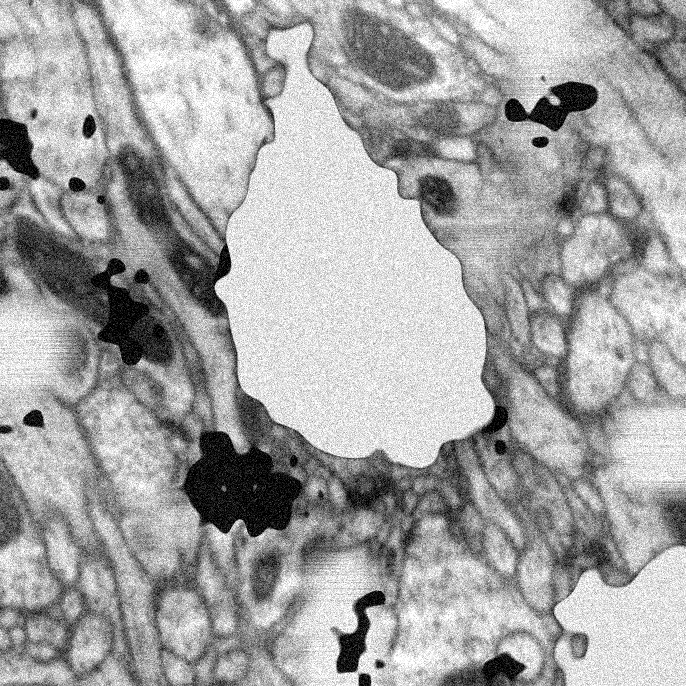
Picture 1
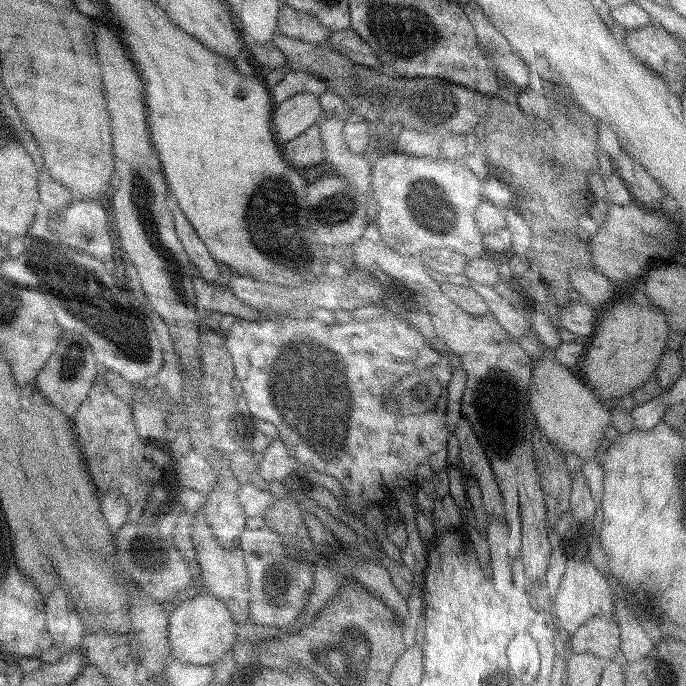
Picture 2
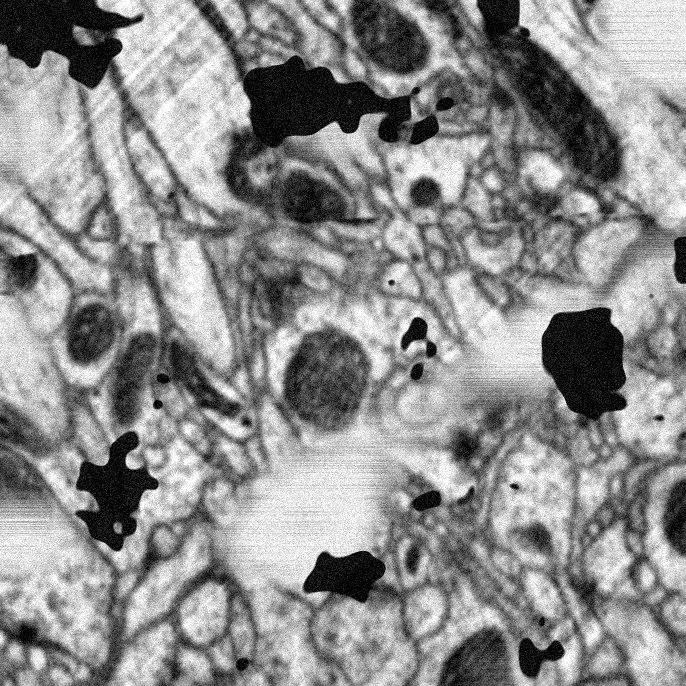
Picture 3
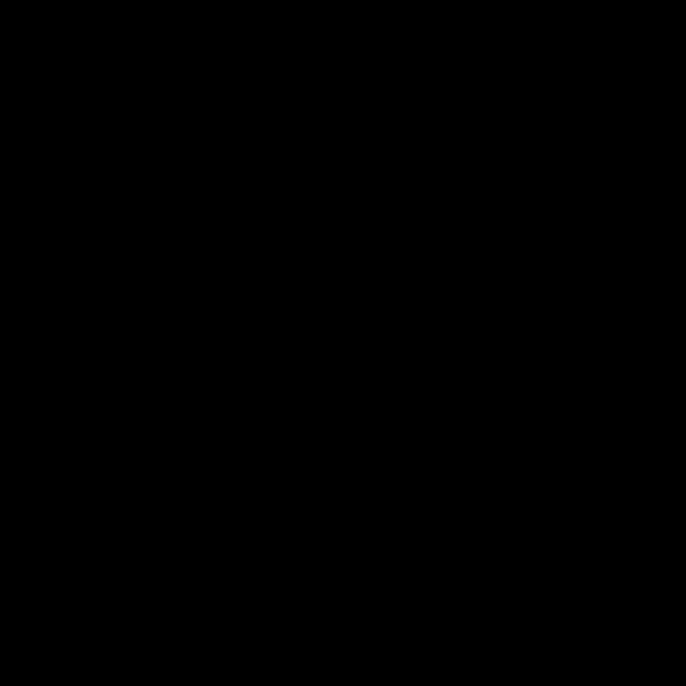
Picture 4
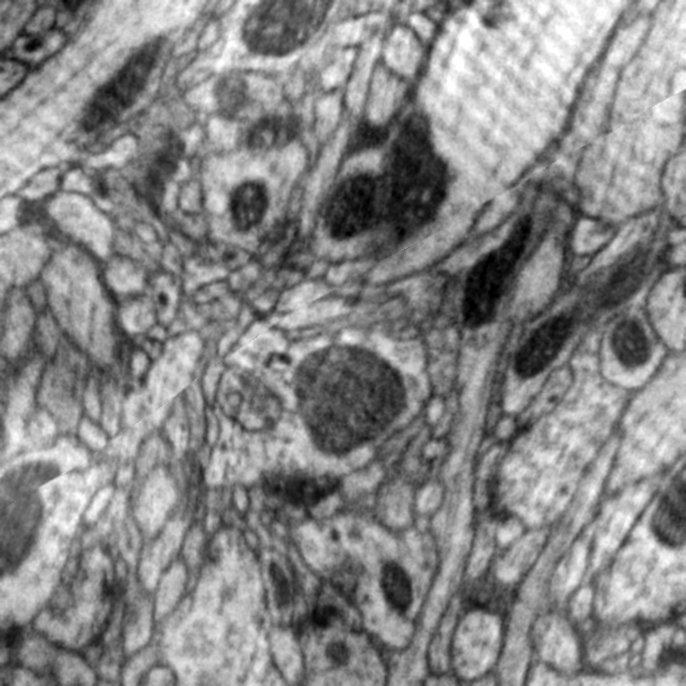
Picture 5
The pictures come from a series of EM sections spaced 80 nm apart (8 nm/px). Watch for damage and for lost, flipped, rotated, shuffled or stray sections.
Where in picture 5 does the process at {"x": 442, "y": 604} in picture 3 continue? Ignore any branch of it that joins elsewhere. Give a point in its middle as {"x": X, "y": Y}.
{"x": 286, "y": 653}

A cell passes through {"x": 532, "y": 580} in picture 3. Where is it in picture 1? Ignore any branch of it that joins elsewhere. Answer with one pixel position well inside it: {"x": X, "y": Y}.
{"x": 499, "y": 552}

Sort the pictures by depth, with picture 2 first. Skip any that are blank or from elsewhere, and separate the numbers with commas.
2, 1, 5, 3

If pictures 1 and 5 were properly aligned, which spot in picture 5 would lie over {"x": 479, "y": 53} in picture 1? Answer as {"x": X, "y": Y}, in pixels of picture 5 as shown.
{"x": 197, "y": 30}

